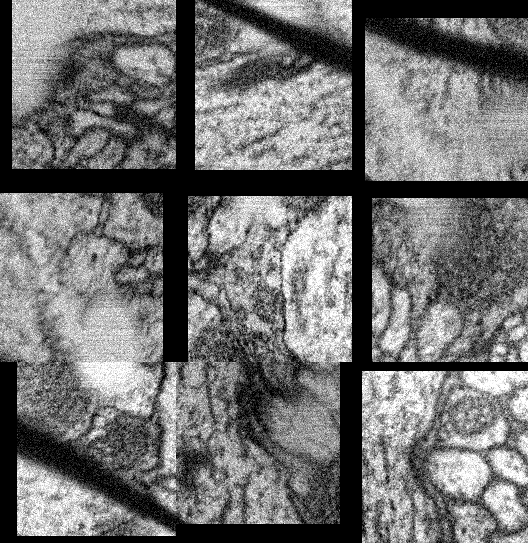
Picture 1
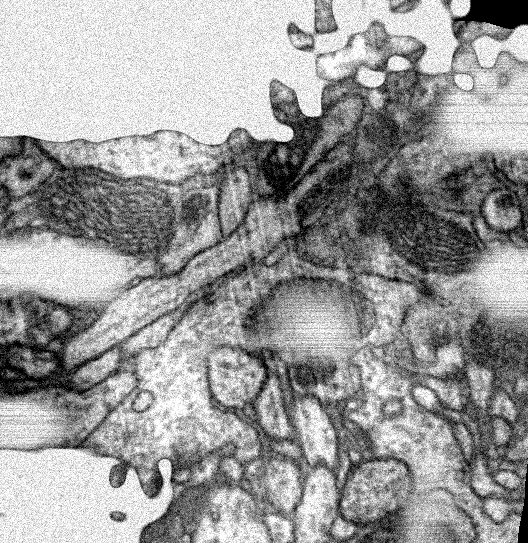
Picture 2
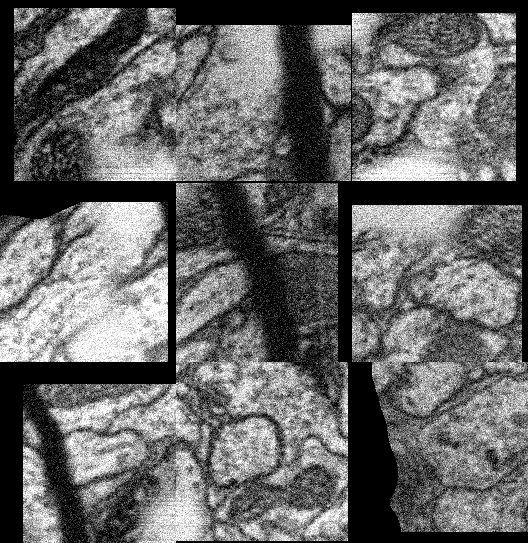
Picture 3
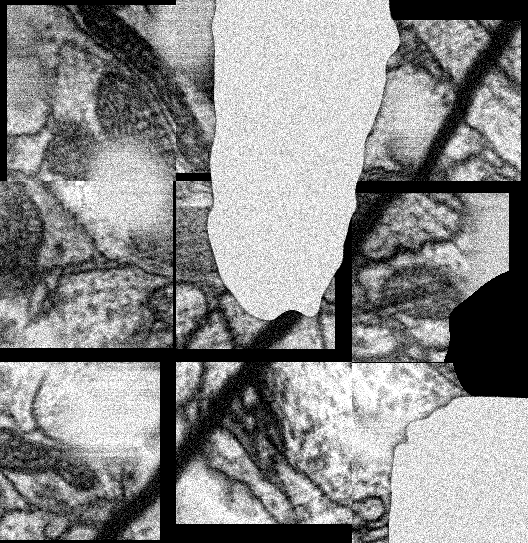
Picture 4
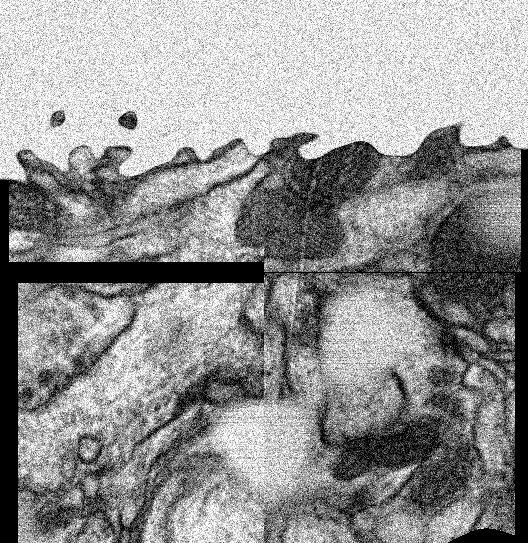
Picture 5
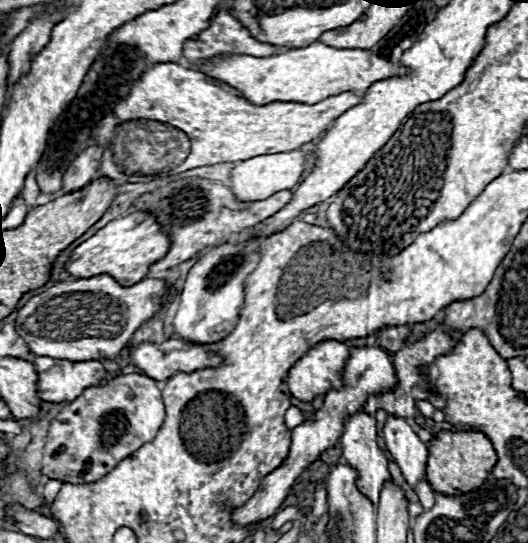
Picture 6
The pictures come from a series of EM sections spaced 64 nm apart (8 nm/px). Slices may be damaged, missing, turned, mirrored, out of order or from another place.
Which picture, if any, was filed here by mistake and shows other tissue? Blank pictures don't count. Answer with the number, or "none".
1

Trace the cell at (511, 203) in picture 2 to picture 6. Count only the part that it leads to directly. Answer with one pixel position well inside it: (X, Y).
(526, 156)

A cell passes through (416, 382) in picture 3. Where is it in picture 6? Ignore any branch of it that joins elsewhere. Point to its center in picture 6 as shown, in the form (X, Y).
(60, 380)

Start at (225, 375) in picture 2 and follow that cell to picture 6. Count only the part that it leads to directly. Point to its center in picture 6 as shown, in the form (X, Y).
(321, 371)

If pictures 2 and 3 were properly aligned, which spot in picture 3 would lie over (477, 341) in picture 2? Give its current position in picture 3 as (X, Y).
(491, 114)

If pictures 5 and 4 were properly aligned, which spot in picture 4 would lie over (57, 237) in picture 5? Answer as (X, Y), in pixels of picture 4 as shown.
(382, 317)

